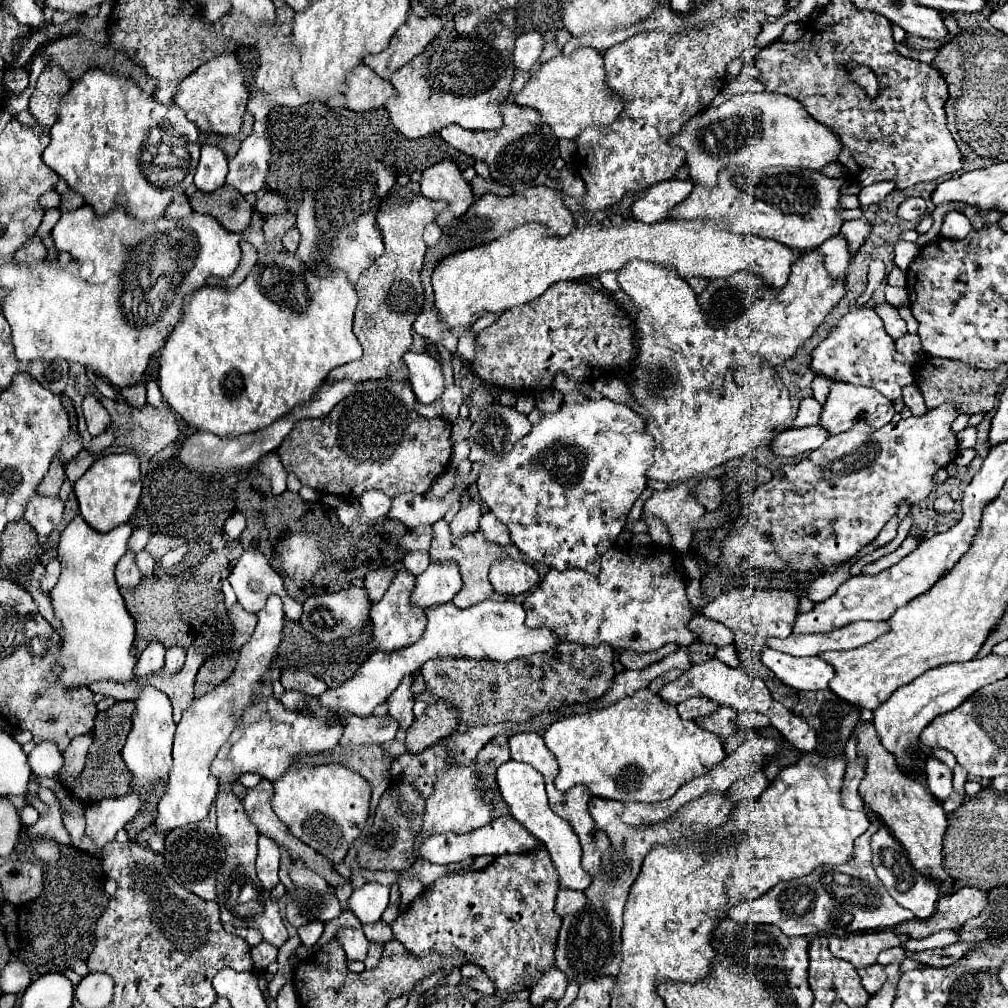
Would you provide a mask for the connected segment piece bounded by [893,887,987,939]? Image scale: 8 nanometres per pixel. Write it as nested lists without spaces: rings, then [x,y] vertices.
[[[965,887],[953,895],[941,897],[931,919],[925,919],[925,921],[911,919],[897,925],[893,931],[897,935],[923,939],[941,929],[961,929],[967,923],[967,919],[979,917],[985,907],[987,907],[987,893],[973,887]]]

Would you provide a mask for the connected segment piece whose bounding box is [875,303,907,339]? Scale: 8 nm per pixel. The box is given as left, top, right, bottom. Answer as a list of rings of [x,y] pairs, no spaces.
[[[879,303],[879,305],[875,307],[875,311],[877,311],[877,315],[883,319],[887,333],[889,333],[893,339],[899,339],[899,337],[907,335],[907,325],[905,325],[903,317],[899,315],[897,307],[893,307],[893,305],[889,305],[889,303]]]

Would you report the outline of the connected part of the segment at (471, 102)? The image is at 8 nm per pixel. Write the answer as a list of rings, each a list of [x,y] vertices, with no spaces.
[[[495,23],[493,31],[481,31],[475,35],[459,35],[457,31],[443,29],[419,57],[415,57],[411,63],[401,67],[389,77],[389,83],[395,87],[395,95],[387,99],[385,109],[399,133],[403,133],[407,139],[419,139],[429,133],[437,133],[445,125],[457,123],[463,129],[471,131],[493,131],[503,125],[501,119],[501,105],[505,103],[509,95],[509,87],[513,81],[513,59],[511,51],[515,47],[517,35],[503,23]]]

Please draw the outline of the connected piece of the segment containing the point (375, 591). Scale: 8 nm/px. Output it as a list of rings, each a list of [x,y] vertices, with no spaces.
[[[385,567],[385,569],[377,569],[377,571],[367,573],[367,577],[365,577],[365,589],[369,593],[369,599],[373,603],[379,601],[387,593],[387,589],[389,589],[389,585],[391,585],[393,579],[395,579],[395,569],[393,567]]]

